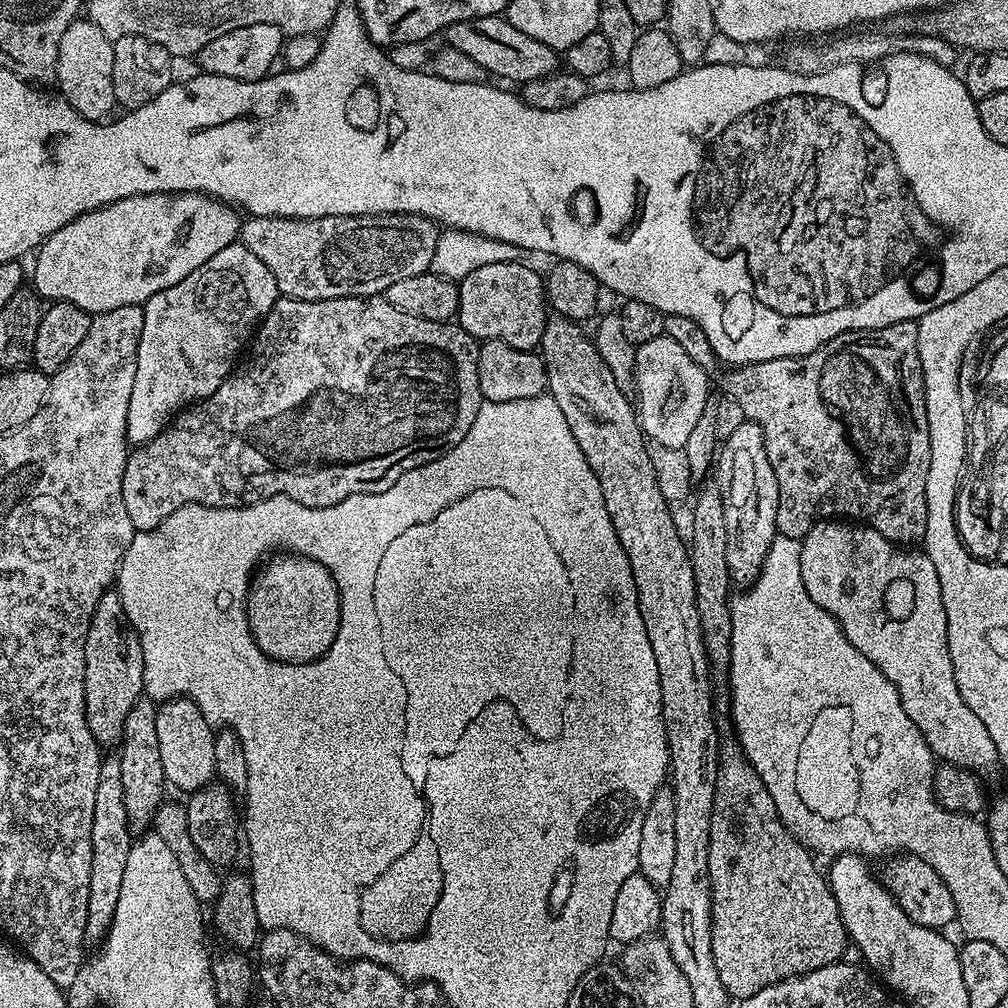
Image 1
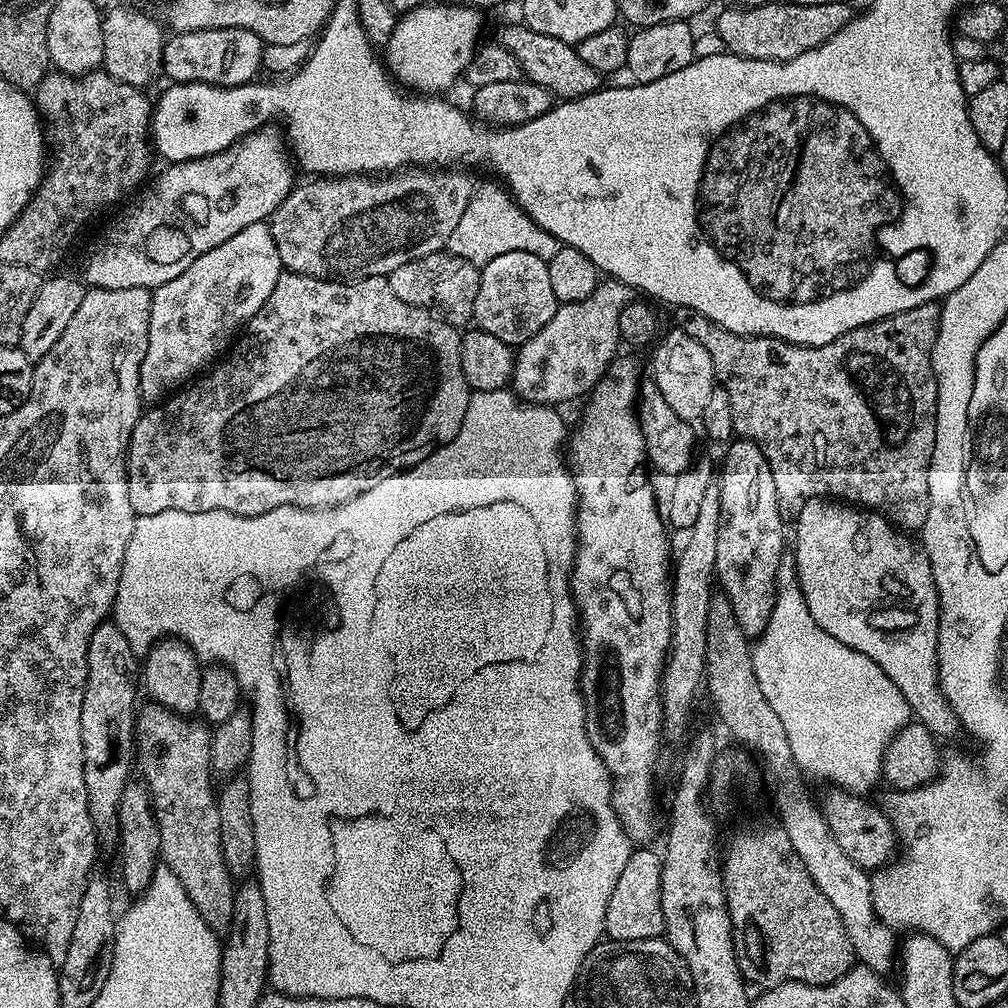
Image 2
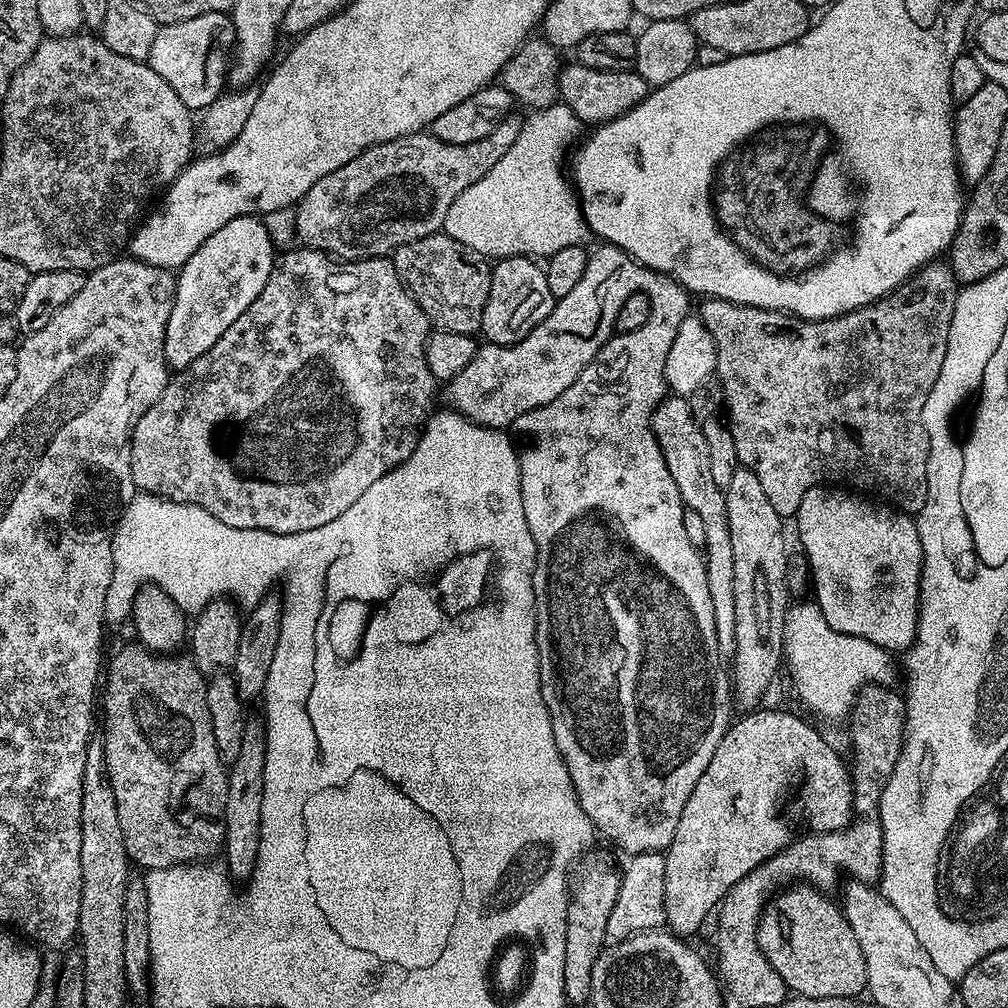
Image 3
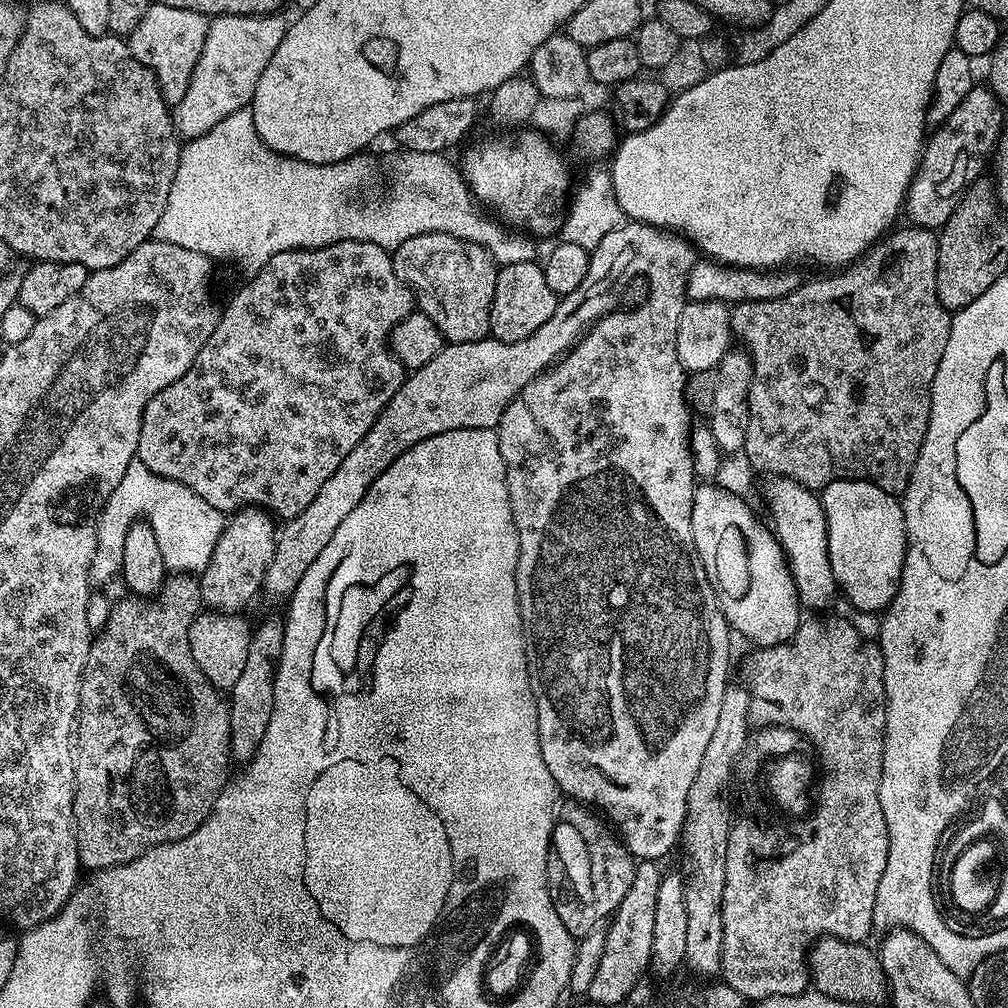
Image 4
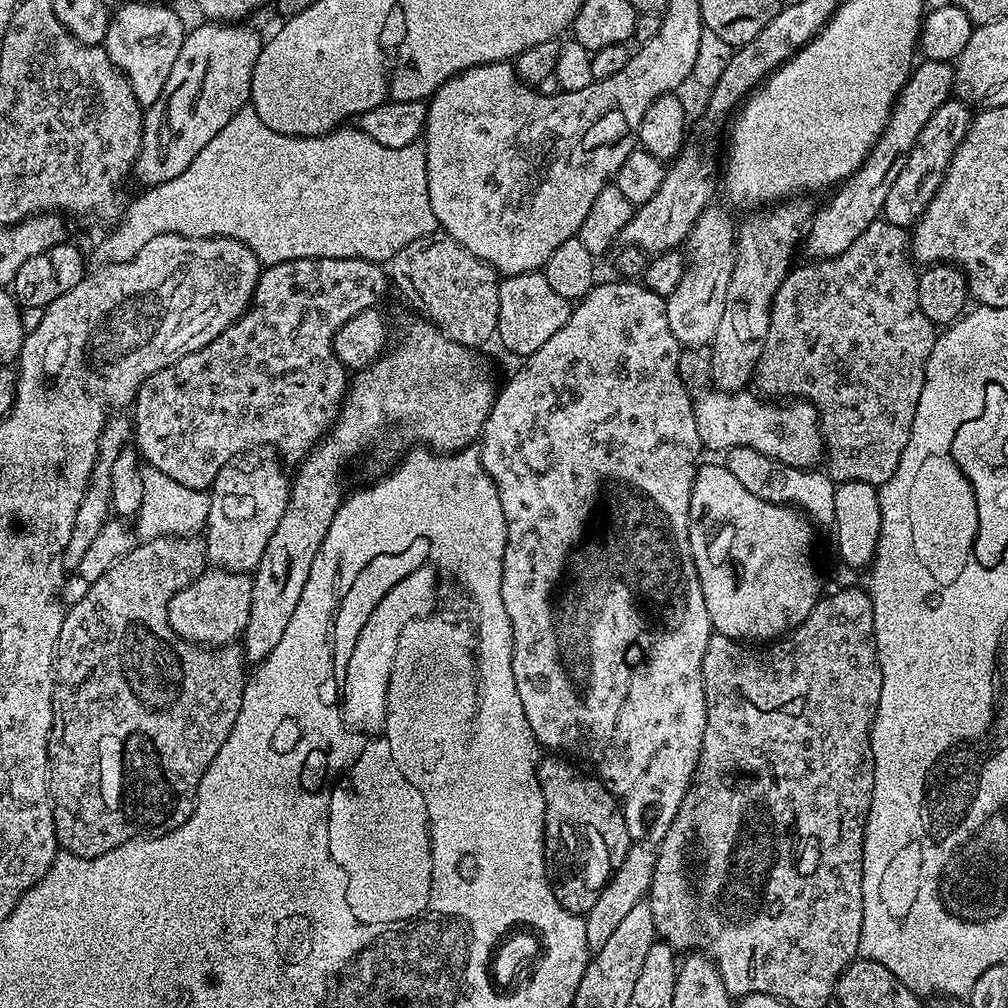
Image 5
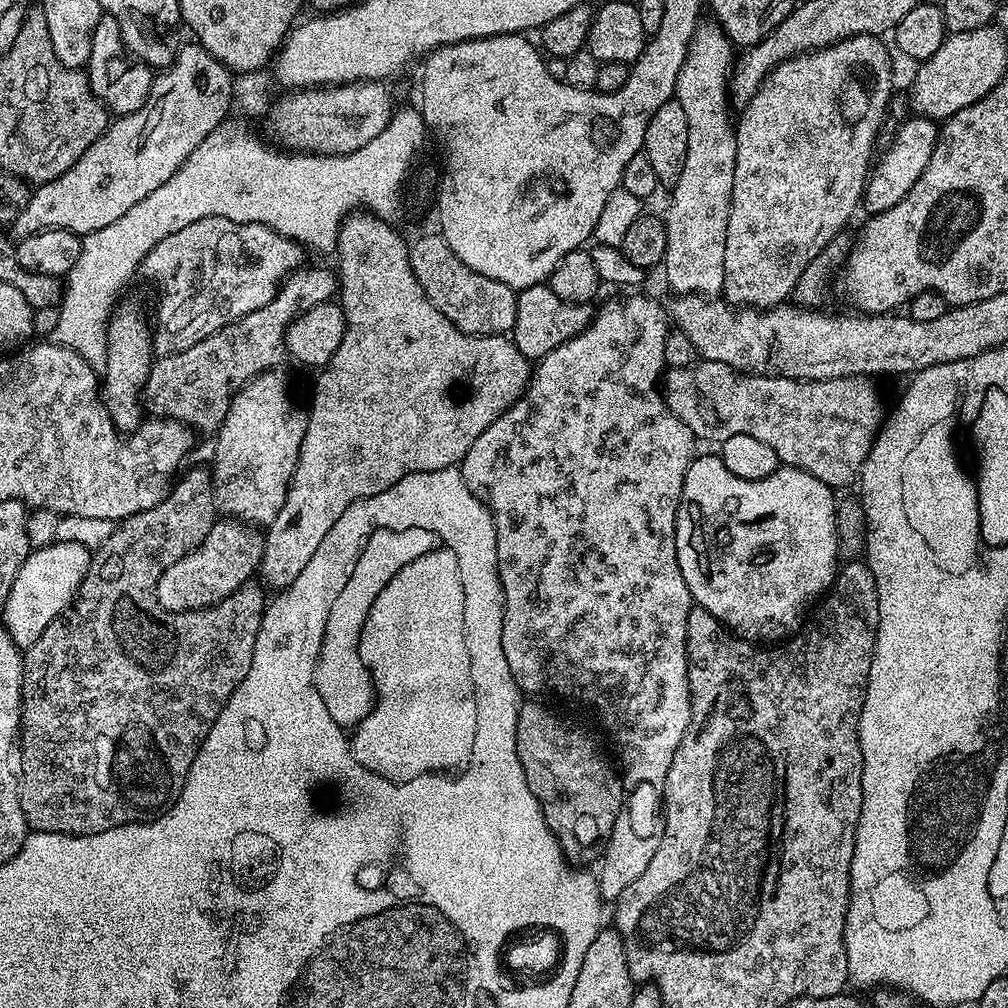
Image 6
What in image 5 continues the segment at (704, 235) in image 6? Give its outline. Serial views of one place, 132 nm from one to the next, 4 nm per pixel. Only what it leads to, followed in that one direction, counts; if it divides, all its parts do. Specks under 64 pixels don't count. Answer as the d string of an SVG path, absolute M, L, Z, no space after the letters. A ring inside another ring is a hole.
M709 206L702 210L697 220L691 221L686 241L686 260L682 282L666 297L666 322L670 322L670 331L684 348L702 348L711 345L714 334L718 334L718 322L722 322L722 310L726 306L726 286L730 286L730 274L736 246L737 229L732 228L732 216L729 209Z

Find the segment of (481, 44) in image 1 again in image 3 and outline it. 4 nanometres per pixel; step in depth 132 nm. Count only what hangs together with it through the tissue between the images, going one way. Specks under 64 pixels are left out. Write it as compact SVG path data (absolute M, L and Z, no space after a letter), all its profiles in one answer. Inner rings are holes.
M575 62L565 63L560 69L559 99L578 117L581 125L599 126L626 114L642 103L650 91L646 78L634 70L594 70Z

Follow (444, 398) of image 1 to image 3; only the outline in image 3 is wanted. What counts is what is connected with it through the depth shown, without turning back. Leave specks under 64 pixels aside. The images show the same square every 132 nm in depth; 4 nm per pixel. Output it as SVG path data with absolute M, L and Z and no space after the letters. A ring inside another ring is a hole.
M293 247L279 257L272 266L272 273L262 286L262 294L250 302L250 306L198 358L189 368L177 371L171 377L166 390L142 414L142 418L132 431L132 481L141 493L149 496L161 496L163 500L173 500L179 504L193 504L218 518L218 522L226 522L226 526L245 528L246 530L266 530L274 534L298 534L306 530L314 530L318 526L326 526L326 522L334 522L338 514L346 514L378 478L394 470L418 446L420 436L433 415L432 403L436 400L438 381L426 362L424 347L428 345L430 321L428 315L420 309L411 292L400 281L391 259L375 256L369 260L341 262L313 248Z

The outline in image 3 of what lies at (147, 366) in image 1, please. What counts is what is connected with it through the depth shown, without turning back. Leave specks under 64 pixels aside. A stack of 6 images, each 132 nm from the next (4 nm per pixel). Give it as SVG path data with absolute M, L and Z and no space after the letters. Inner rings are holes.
M256 214L226 222L222 230L214 230L214 234L190 254L176 276L176 295L172 298L170 318L164 331L164 360L169 369L189 368L238 322L250 302L262 294L262 286L266 286L277 259L268 225Z

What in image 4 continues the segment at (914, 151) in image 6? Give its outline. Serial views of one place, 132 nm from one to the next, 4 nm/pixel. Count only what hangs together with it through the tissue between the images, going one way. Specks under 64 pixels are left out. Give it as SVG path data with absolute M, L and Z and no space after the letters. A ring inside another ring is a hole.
M974 86L970 94L958 105L958 110L946 118L944 124L935 129L936 132L927 137L924 146L924 155L920 158L920 169L916 171L916 179L908 187L908 199L906 201L906 216L908 216L913 225L918 228L930 228L933 230L943 229L944 224L954 214L956 204L964 195L970 181L981 179L984 163L989 163L993 155L996 142L1000 138L1000 133L1005 131L1004 108L1005 105L997 98L991 90L991 87Z

